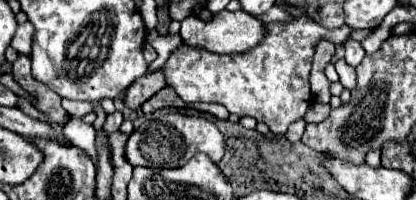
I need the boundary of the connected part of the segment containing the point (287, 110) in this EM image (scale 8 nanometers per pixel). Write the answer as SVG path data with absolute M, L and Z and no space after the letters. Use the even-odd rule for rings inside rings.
M308 16L292 18L290 22L270 22L266 24L266 38L246 54L220 56L208 50L180 46L162 66L162 74L166 86L174 88L188 104L216 102L230 114L252 116L258 122L264 122L270 132L286 134L288 126L302 118L312 104L308 76L318 42L328 40L335 45L342 44L351 32L346 24L337 29L322 28Z

